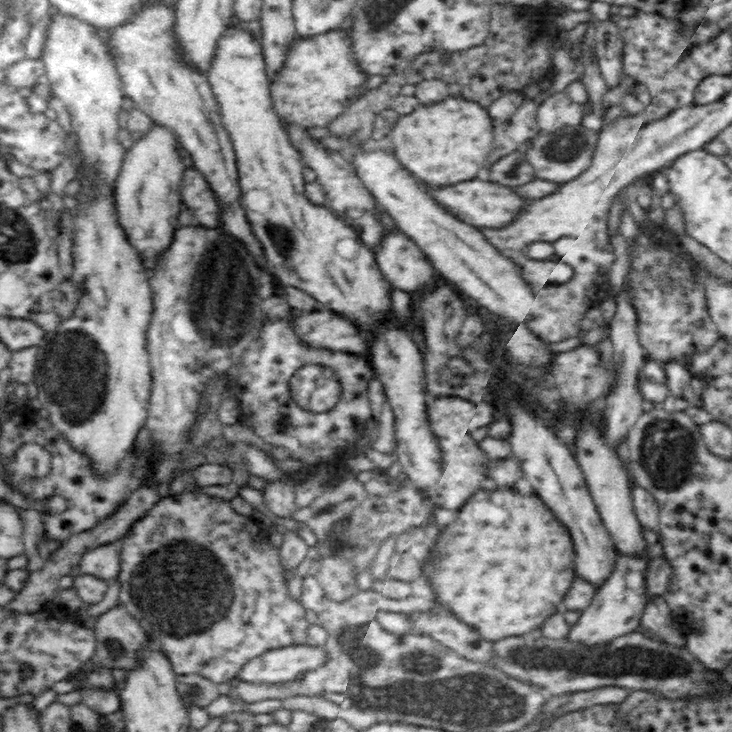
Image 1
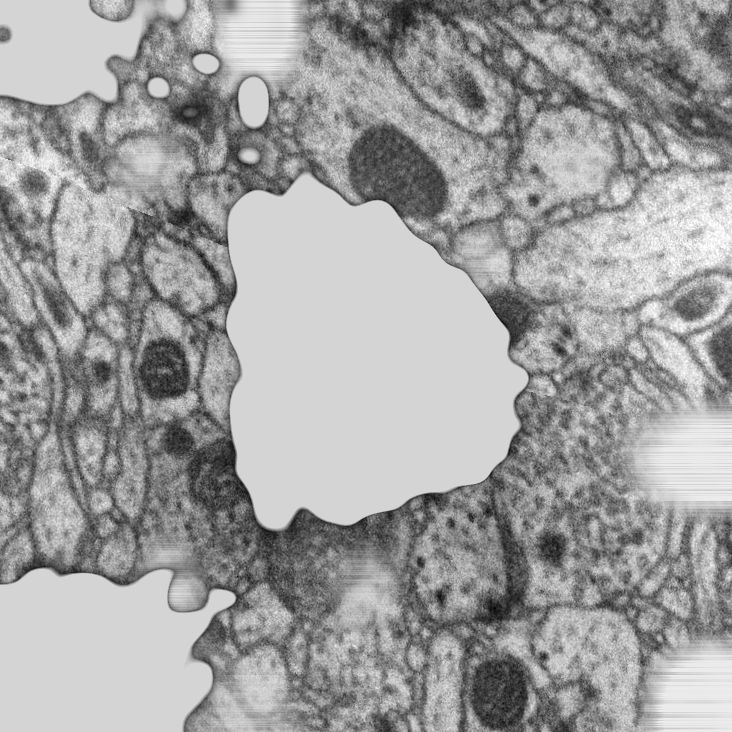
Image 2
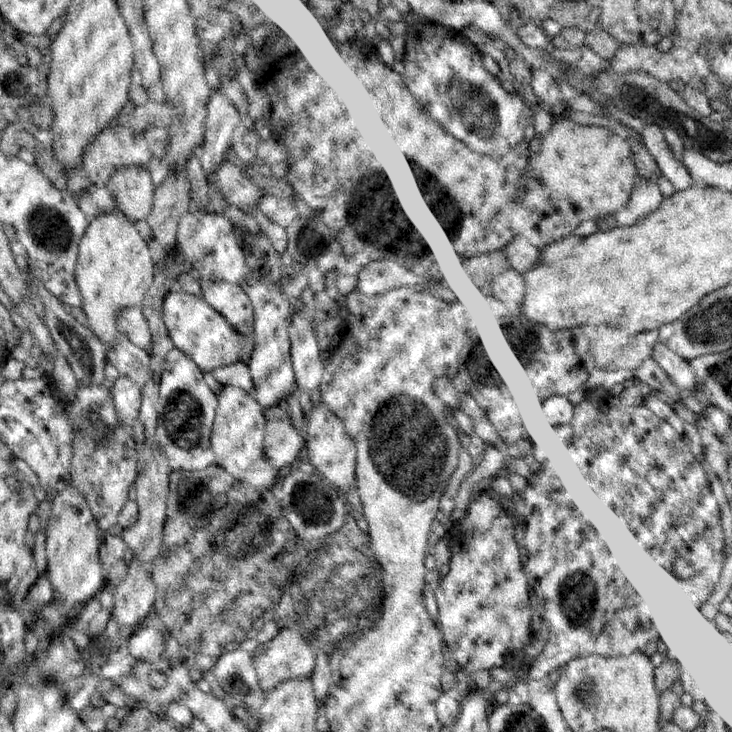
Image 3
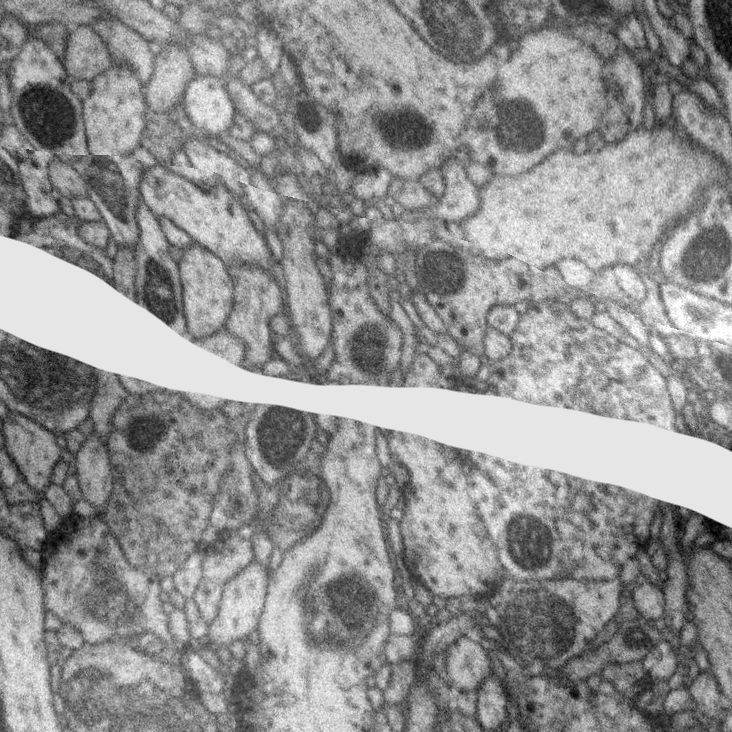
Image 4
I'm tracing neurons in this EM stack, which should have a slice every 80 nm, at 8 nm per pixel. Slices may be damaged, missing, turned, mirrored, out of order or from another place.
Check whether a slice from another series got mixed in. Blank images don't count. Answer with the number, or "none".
1

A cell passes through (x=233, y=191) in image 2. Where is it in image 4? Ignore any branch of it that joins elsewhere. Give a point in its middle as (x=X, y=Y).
(x=205, y=104)

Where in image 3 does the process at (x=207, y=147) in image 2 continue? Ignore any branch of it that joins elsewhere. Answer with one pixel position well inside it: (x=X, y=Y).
(x=221, y=121)

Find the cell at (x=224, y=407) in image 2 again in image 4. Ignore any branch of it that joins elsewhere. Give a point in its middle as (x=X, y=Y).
(x=206, y=288)

